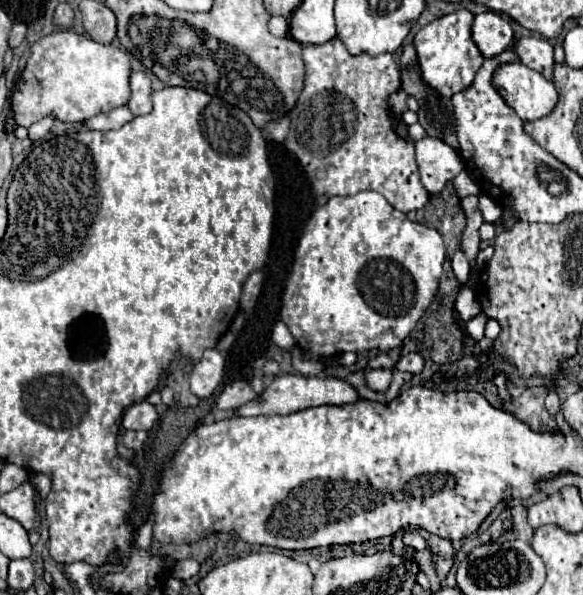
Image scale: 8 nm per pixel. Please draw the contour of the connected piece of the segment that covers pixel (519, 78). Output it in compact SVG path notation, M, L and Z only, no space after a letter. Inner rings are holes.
M520 62L498 64L494 70L492 86L522 120L538 120L550 114L558 102L554 84L540 72L530 70Z

